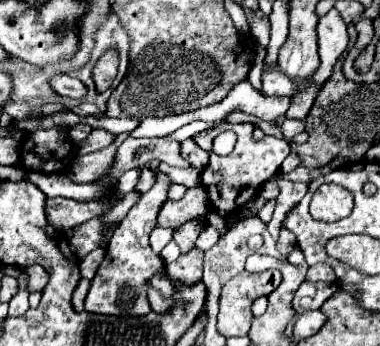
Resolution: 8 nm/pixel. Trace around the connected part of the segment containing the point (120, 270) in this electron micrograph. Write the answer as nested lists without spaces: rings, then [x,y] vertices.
[[[158,173],[158,179],[154,187],[142,195],[142,199],[128,211],[128,215],[122,219],[118,229],[114,231],[108,247],[106,257],[102,265],[98,267],[96,277],[90,283],[90,291],[86,295],[86,311],[88,313],[102,313],[102,315],[144,315],[150,313],[150,303],[146,299],[146,287],[150,277],[164,269],[164,261],[150,249],[148,235],[156,227],[158,213],[162,205],[168,201],[168,189],[172,181],[166,173]]]

